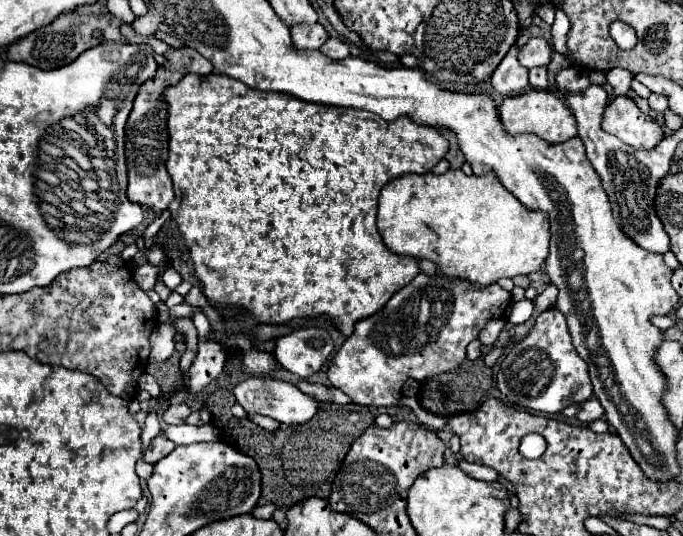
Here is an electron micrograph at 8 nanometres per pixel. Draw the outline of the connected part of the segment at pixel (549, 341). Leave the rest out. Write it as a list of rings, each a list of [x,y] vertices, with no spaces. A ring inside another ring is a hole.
[[[558,309],[542,311],[536,317],[536,325],[528,337],[516,343],[502,361],[502,369],[496,377],[500,393],[514,407],[532,409],[538,413],[560,413],[566,405],[584,403],[592,397],[592,383],[588,377],[588,365],[576,355],[572,339],[566,327],[566,319]]]

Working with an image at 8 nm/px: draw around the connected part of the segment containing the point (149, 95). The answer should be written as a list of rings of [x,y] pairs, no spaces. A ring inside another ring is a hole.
[[[182,49],[182,51],[168,51],[164,53],[166,63],[158,65],[158,71],[148,83],[140,87],[140,93],[134,99],[134,109],[126,123],[126,163],[128,163],[128,199],[132,203],[138,203],[154,213],[162,213],[168,209],[168,203],[174,199],[172,193],[172,179],[166,171],[168,161],[168,107],[164,103],[164,89],[170,83],[176,83],[182,75],[190,73],[190,67],[202,67],[202,73],[210,73],[212,65],[208,69],[208,63],[194,51],[194,49]]]

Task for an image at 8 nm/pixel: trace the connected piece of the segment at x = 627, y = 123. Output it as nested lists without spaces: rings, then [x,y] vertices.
[[[614,97],[606,105],[602,129],[636,149],[652,149],[664,139],[662,127],[642,113],[630,97]]]

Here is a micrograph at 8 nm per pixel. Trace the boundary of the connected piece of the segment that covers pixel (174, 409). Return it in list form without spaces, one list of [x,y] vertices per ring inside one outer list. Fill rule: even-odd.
[[[172,403],[164,413],[162,413],[162,419],[168,423],[168,425],[180,425],[184,423],[184,419],[190,415],[190,407],[186,407],[184,403]]]

